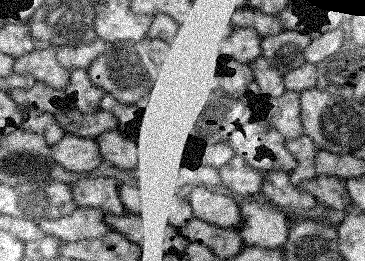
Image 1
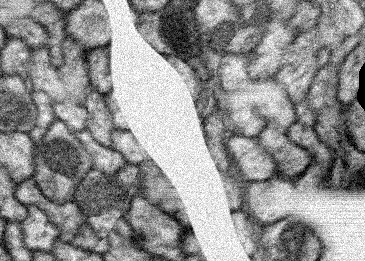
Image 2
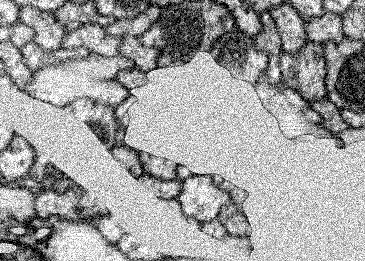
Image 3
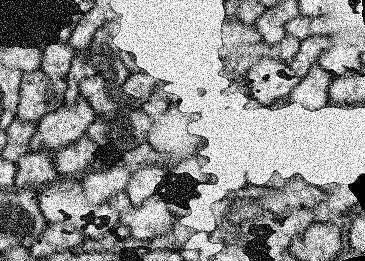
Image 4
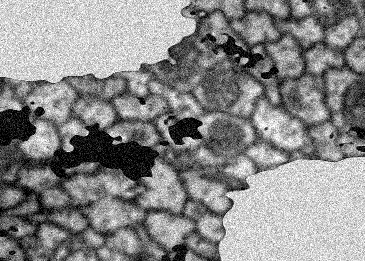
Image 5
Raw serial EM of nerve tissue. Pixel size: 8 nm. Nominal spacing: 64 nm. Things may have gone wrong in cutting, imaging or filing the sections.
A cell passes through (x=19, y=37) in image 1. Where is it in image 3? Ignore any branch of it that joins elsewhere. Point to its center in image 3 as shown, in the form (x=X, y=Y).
(x=73, y=15)

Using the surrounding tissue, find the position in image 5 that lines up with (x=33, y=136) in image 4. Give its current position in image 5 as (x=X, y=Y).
(x=311, y=141)

